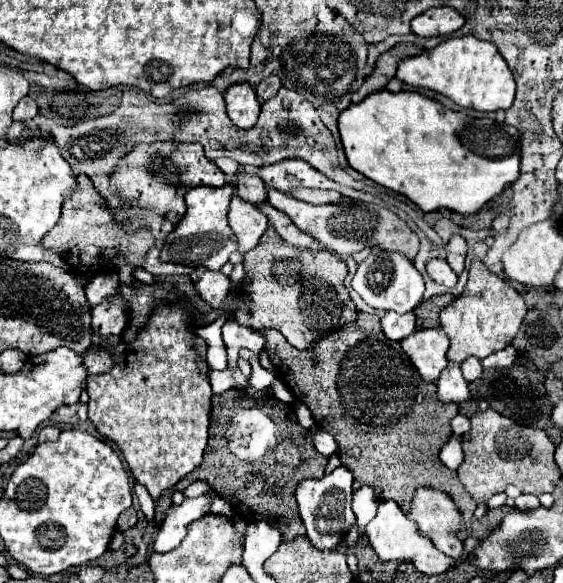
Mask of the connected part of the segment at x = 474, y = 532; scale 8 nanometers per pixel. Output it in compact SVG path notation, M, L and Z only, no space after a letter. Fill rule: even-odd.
M358 313L356 321L346 323L346 327L328 333L326 337L320 337L310 349L292 347L276 329L264 329L258 333L262 333L262 337L266 339L264 351L272 351L280 359L280 365L276 367L276 377L290 389L290 393L294 393L296 401L302 401L310 409L316 425L336 437L338 455L342 455L340 461L354 475L354 491L368 485L374 489L376 499L392 499L400 505L404 513L406 509L410 509L410 501L414 499L414 493L418 489L438 489L442 493L448 493L462 513L462 529L457 535L462 541L468 537L487 537L500 523L504 513L510 511L511 508L508 506L488 509L481 519L474 519L474 497L466 493L456 471L448 469L438 459L440 449L452 435L450 421L458 413L458 405L444 403L436 397L436 385L426 383L418 375L416 367L410 367L410 359L402 351L400 343L390 341L382 333L380 317L376 313Z

